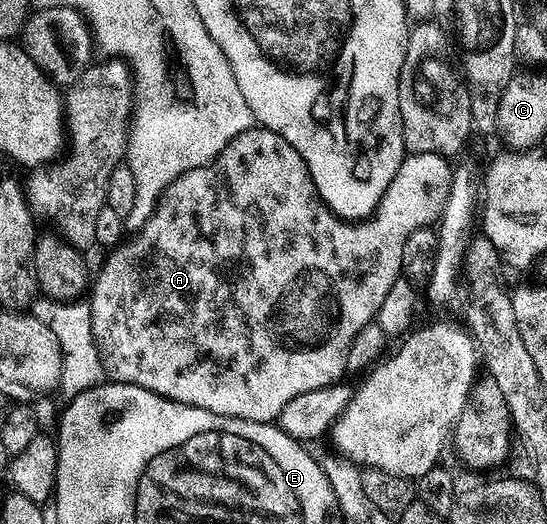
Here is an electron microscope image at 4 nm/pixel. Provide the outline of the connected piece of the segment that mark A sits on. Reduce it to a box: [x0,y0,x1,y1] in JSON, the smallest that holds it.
[89,125,453,423]

